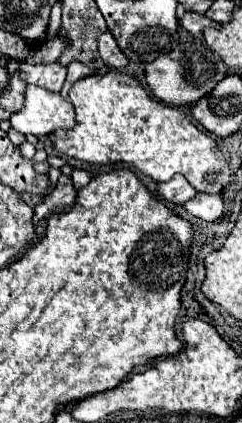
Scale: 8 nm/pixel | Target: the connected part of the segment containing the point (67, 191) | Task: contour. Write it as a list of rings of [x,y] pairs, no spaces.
[[[60,176],[56,188],[48,194],[48,198],[44,198],[44,202],[40,202],[36,208],[34,208],[34,222],[38,224],[44,216],[52,214],[52,212],[58,212],[58,210],[66,210],[74,204],[76,200],[76,190],[74,190],[74,184],[72,184],[72,178],[70,176]]]

